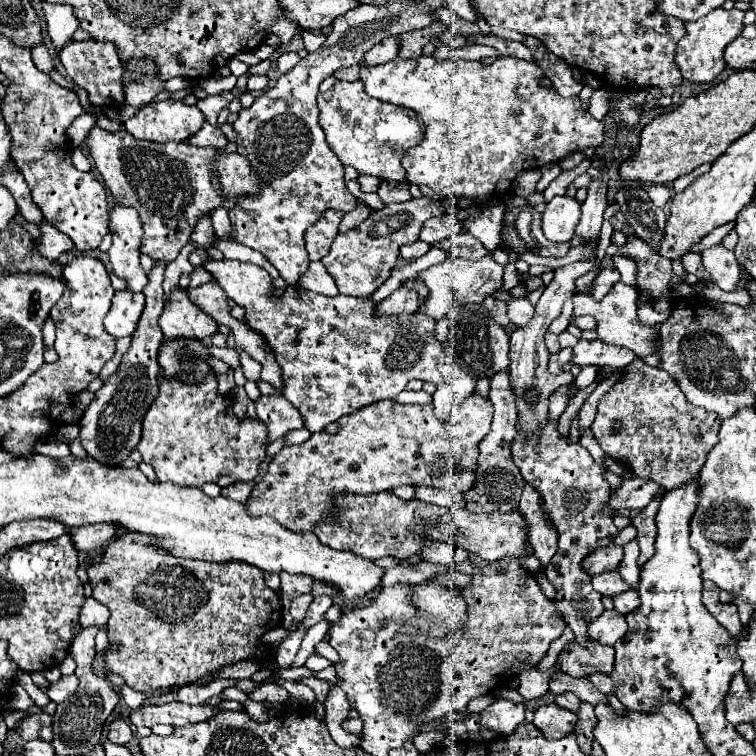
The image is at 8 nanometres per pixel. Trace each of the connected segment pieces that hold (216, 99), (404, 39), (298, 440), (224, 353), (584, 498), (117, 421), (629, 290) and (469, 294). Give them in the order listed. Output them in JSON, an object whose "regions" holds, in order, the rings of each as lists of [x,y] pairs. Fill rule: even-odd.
{"regions":[[[[221,92],[217,96],[207,96],[203,100],[199,100],[195,106],[203,112],[205,120],[213,126],[217,126],[217,116],[219,116],[219,110],[229,106],[229,102],[233,100],[233,94],[231,92]]],[[[437,20],[427,28],[419,28],[419,30],[411,30],[399,36],[399,58],[419,58],[421,50],[425,44],[429,44],[435,36],[443,34],[447,30],[447,24]]],[[[296,429],[289,431],[284,437],[285,445],[295,445],[295,444],[301,444],[305,442],[309,438],[311,433],[305,429]]],[[[207,338],[207,340],[203,340],[203,344],[211,350],[211,354],[215,356],[215,358],[219,358],[219,360],[223,360],[225,364],[229,364],[231,368],[237,368],[241,362],[239,362],[239,356],[237,356],[237,352],[233,350],[233,348],[217,348],[217,346],[213,346],[211,344],[211,340]]],[[[553,420],[541,424],[537,432],[521,432],[521,428],[517,428],[517,436],[511,442],[511,458],[521,470],[523,480],[541,494],[547,522],[551,522],[559,534],[559,550],[547,566],[545,576],[555,586],[555,606],[559,616],[573,630],[575,642],[587,646],[587,626],[591,618],[605,612],[605,606],[601,602],[603,596],[593,590],[591,576],[583,570],[581,562],[587,554],[611,544],[611,540],[619,534],[613,524],[613,514],[603,510],[607,496],[611,494],[605,470],[581,444],[571,444],[569,434],[561,434],[559,424]]],[[[157,262],[155,268],[147,274],[149,284],[143,288],[147,302],[145,302],[145,310],[141,314],[139,326],[133,334],[133,342],[131,342],[129,350],[125,352],[117,372],[111,374],[105,380],[105,384],[101,386],[101,390],[95,392],[95,400],[89,404],[83,418],[79,420],[79,426],[81,426],[79,436],[81,436],[83,448],[87,450],[87,454],[91,458],[97,458],[105,466],[119,466],[119,462],[129,458],[129,450],[133,450],[141,438],[143,416],[145,416],[147,408],[151,406],[151,402],[155,400],[157,390],[159,390],[157,376],[159,376],[161,366],[157,364],[157,354],[159,354],[159,346],[163,342],[163,332],[159,330],[157,320],[165,306],[163,304],[163,288],[161,288],[163,270],[165,270],[165,264]]],[[[617,282],[613,286],[613,290],[601,300],[595,302],[589,294],[575,294],[573,302],[575,302],[575,316],[593,316],[599,326],[597,326],[597,334],[599,340],[607,342],[607,344],[615,344],[615,346],[625,346],[629,350],[633,350],[637,356],[649,356],[655,352],[655,342],[659,340],[659,330],[655,326],[645,326],[641,324],[639,316],[637,316],[637,292],[633,286],[627,286],[623,282]]],[[[483,256],[479,260],[465,260],[465,258],[447,258],[445,262],[427,268],[419,274],[425,286],[429,288],[429,296],[421,298],[419,312],[439,320],[443,318],[453,304],[481,304],[487,296],[499,292],[503,288],[503,266],[497,264],[491,256]]]]}

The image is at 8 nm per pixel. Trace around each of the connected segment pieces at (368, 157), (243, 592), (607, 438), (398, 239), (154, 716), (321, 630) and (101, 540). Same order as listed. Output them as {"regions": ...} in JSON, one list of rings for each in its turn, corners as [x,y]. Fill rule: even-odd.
{"regions":[[[[337,80],[331,90],[319,94],[317,104],[319,124],[343,166],[353,166],[359,174],[373,174],[381,180],[405,180],[401,158],[423,136],[415,112],[367,96],[361,82],[343,80]]],[[[134,532],[124,534],[109,544],[101,556],[101,562],[87,566],[87,574],[89,574],[89,584],[93,588],[93,598],[101,604],[105,604],[111,612],[109,622],[107,622],[107,636],[109,636],[109,644],[117,646],[117,650],[107,650],[105,654],[105,662],[109,666],[109,670],[121,674],[125,678],[125,682],[141,692],[147,692],[151,688],[171,688],[171,686],[183,686],[183,684],[191,684],[193,680],[201,678],[205,672],[215,670],[219,666],[227,666],[227,664],[235,664],[239,660],[251,660],[255,658],[257,662],[269,662],[273,652],[267,644],[261,642],[261,636],[271,630],[271,628],[279,628],[281,626],[281,600],[279,594],[273,592],[271,588],[267,588],[265,580],[263,580],[263,570],[243,564],[243,562],[227,562],[227,564],[215,564],[215,562],[201,562],[201,560],[185,560],[185,558],[175,558],[171,554],[167,554],[166,550],[150,544],[151,538]]],[[[635,358],[619,376],[619,380],[611,386],[611,390],[599,400],[597,418],[591,426],[597,442],[601,448],[613,456],[619,464],[627,466],[635,476],[645,480],[655,480],[665,490],[673,490],[685,484],[691,484],[691,480],[697,478],[699,470],[703,468],[703,462],[711,448],[717,444],[721,420],[715,412],[707,412],[703,408],[697,408],[687,402],[683,392],[679,390],[677,382],[661,368],[651,368],[643,362],[643,358]],[[615,420],[623,422],[621,432],[611,432],[611,426]]],[[[413,198],[403,204],[387,204],[383,210],[373,212],[359,226],[347,230],[345,234],[337,234],[327,258],[323,258],[321,262],[331,274],[331,278],[335,278],[335,284],[339,286],[341,294],[357,298],[371,296],[389,278],[399,258],[399,246],[419,240],[419,230],[423,222],[441,214],[441,202],[431,198]]],[[[225,700],[219,706],[189,706],[183,702],[167,702],[167,704],[147,704],[141,708],[131,710],[131,724],[133,726],[155,726],[155,724],[171,724],[171,726],[183,726],[183,724],[197,724],[215,714],[215,710],[243,710],[241,702]]],[[[321,620],[319,624],[315,624],[313,628],[307,630],[307,634],[305,634],[305,638],[303,638],[303,644],[301,644],[301,648],[299,648],[295,660],[293,660],[293,664],[291,664],[289,668],[297,668],[297,666],[303,666],[303,664],[305,664],[305,660],[315,652],[315,646],[323,640],[327,628],[329,628],[329,622]]],[[[95,524],[95,526],[83,526],[79,530],[67,530],[67,534],[71,534],[71,540],[75,540],[75,548],[79,552],[89,552],[107,546],[115,536],[115,530],[117,528],[111,524]]]]}

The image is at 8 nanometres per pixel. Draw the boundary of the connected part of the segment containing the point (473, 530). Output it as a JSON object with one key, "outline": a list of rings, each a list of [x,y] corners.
{"outline":[[[451,510],[441,522],[453,522],[461,528],[461,534],[455,540],[461,542],[471,554],[495,562],[507,556],[525,556],[527,554],[527,522],[519,512],[487,512],[487,514],[473,514],[469,510]]]}

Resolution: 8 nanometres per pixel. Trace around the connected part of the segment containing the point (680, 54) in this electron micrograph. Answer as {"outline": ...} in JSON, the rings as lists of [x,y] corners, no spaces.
{"outline":[[[733,8],[733,10],[711,10],[711,14],[687,22],[687,36],[683,36],[677,44],[677,54],[675,62],[681,70],[681,76],[689,82],[713,82],[723,70],[725,70],[725,58],[723,52],[727,44],[731,44],[743,30],[743,12]]]}

